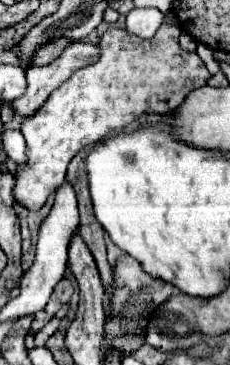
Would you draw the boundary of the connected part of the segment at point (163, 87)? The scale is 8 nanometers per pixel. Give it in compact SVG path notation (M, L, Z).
M168 20L150 40L136 38L120 28L104 32L98 42L98 62L74 72L30 120L22 122L20 132L26 138L28 166L16 172L16 202L32 210L42 208L48 196L64 184L70 160L84 146L94 144L112 130L126 128L142 114L162 114L166 108L176 108L192 90L206 84L210 78L208 68L196 52L180 48L180 34L182 28Z

